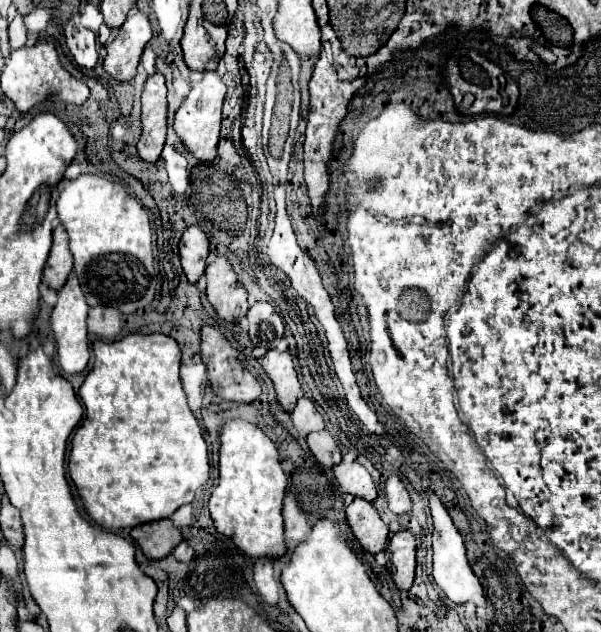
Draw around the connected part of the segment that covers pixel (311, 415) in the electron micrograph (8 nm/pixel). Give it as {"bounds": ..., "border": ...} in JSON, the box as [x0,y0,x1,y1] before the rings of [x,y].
{"bounds":[291,396,325,436],"border":[[[307,396],[299,398],[293,412],[291,412],[291,420],[295,424],[295,428],[299,430],[301,436],[307,436],[309,432],[313,430],[321,430],[325,424],[323,424],[323,416],[317,412],[315,408],[315,402]]]}

